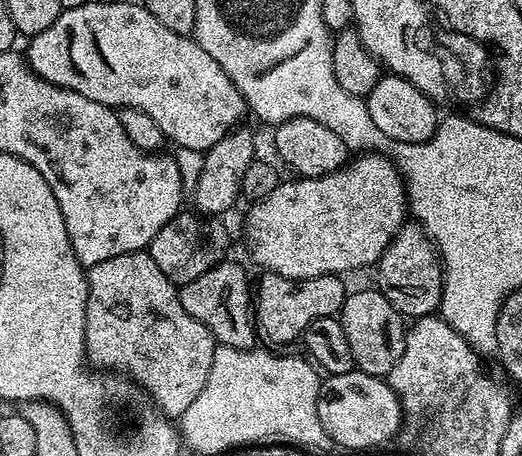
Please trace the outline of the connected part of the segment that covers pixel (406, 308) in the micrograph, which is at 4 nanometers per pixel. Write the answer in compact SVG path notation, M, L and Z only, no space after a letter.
M405 223L393 235L386 251L374 266L375 284L382 295L394 303L394 307L405 318L415 319L435 314L440 307L440 296L444 286L444 267L440 255L428 232L419 223Z

